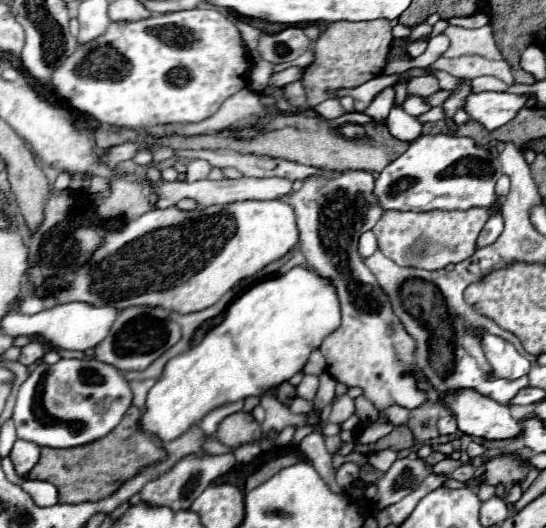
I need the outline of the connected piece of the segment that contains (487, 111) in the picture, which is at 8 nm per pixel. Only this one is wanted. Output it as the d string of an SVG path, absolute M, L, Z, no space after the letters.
M471 93L465 99L465 111L473 121L483 123L489 131L509 123L519 109L525 107L527 95L513 95L513 93Z

